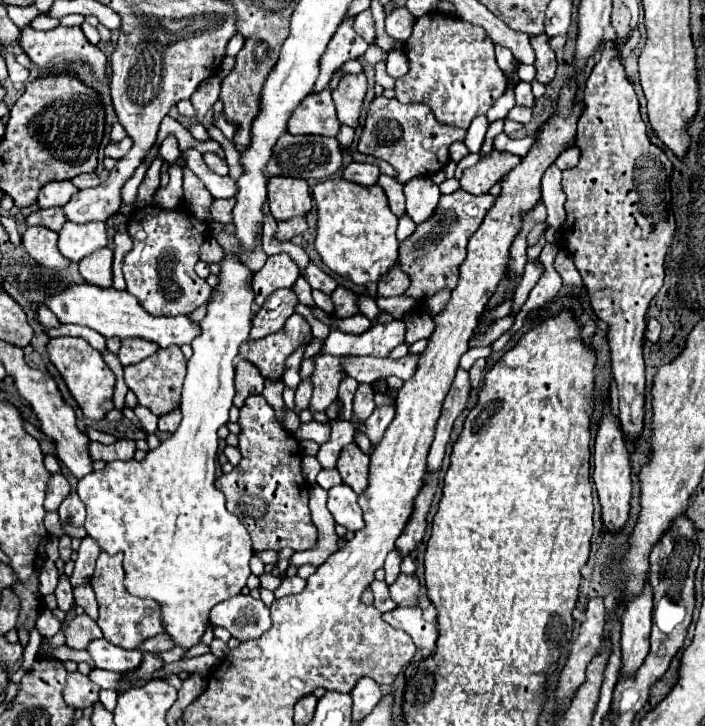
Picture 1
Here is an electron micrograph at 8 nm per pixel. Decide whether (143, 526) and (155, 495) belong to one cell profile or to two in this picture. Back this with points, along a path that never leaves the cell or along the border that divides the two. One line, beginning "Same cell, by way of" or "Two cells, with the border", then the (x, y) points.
Same cell, by way of (150, 511)

